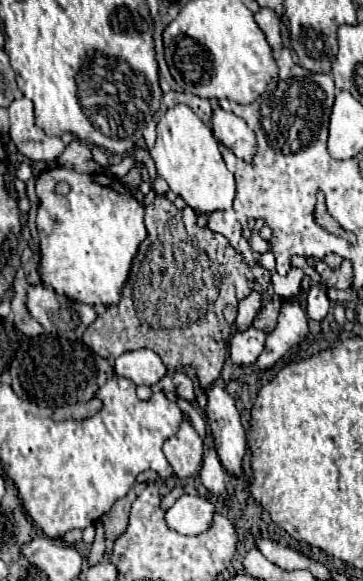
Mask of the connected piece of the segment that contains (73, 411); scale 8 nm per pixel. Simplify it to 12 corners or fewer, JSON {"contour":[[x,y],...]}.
{"contour":[[97,398],[65,404],[55,410],[55,420],[83,420],[101,408]]}

